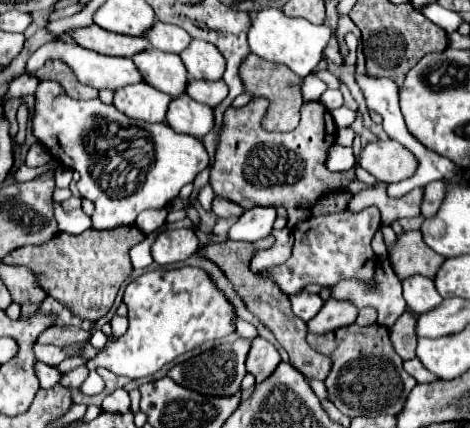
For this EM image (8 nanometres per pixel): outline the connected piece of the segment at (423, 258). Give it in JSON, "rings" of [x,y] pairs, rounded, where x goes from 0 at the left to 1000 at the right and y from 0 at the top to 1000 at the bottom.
{"rings":[[[862,540],[845,549],[845,563],[823,582],[823,591],[828,614],[853,657],[870,643],[904,643],[921,652],[947,610],[900,568],[891,540]]]}

